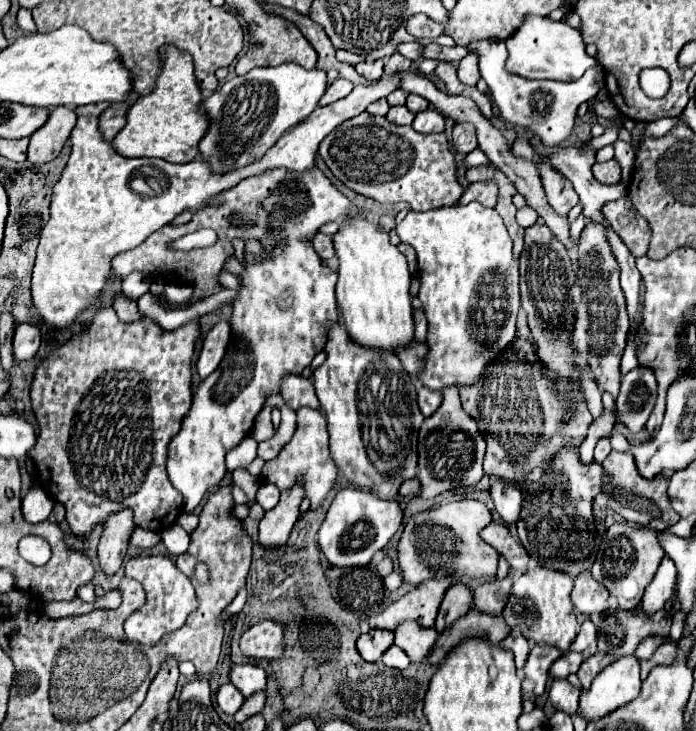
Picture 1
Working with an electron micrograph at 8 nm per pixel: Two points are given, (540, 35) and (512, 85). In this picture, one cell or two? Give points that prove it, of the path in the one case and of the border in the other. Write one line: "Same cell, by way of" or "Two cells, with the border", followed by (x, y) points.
Two cells, with the border (505, 41), (508, 51), (505, 69), (510, 74), (516, 74), (516, 76), (529, 78), (530, 80), (546, 79), (565, 83), (578, 80)

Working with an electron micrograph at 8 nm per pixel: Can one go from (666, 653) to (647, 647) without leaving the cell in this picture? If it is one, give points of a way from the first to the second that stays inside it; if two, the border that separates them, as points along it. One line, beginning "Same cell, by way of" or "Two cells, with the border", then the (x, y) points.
Two cells, with the border (642, 660), (650, 659), (654, 655), (654, 652), (656, 652), (656, 650), (658, 649), (658, 646), (661, 646), (665, 642), (666, 638)

